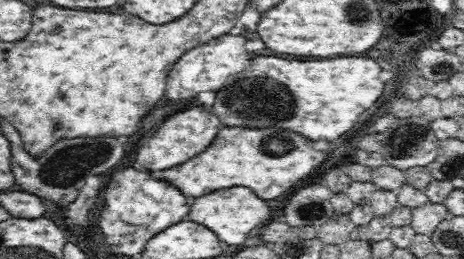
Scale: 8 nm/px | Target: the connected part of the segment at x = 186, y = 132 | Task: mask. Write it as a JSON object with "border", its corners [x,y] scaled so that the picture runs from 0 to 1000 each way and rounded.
{"border":[[[407,417],[394,432],[377,432],[369,456],[351,471],[351,486],[338,502],[330,533],[321,533],[317,564],[300,564],[295,579],[295,625],[291,656],[360,656],[381,633],[394,633],[399,618],[412,618],[416,602],[433,595],[463,533],[463,517],[476,502],[476,471],[459,432],[446,432],[438,417]]]}

